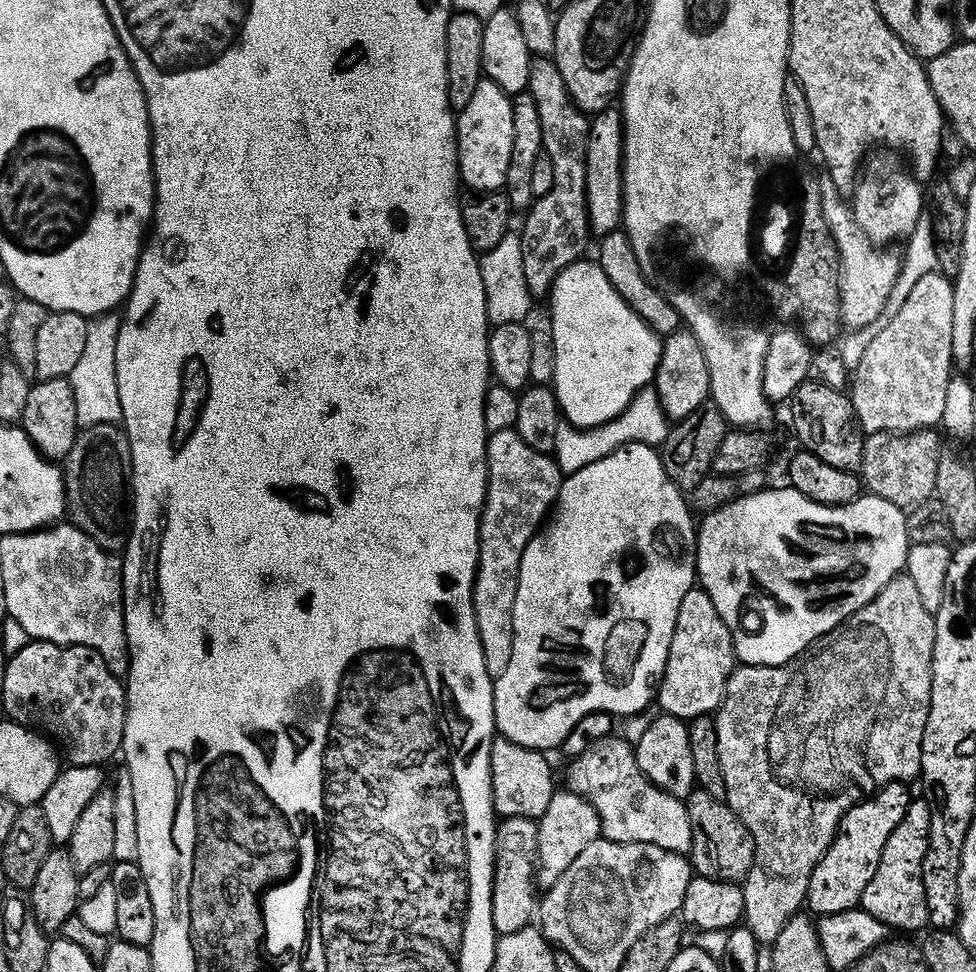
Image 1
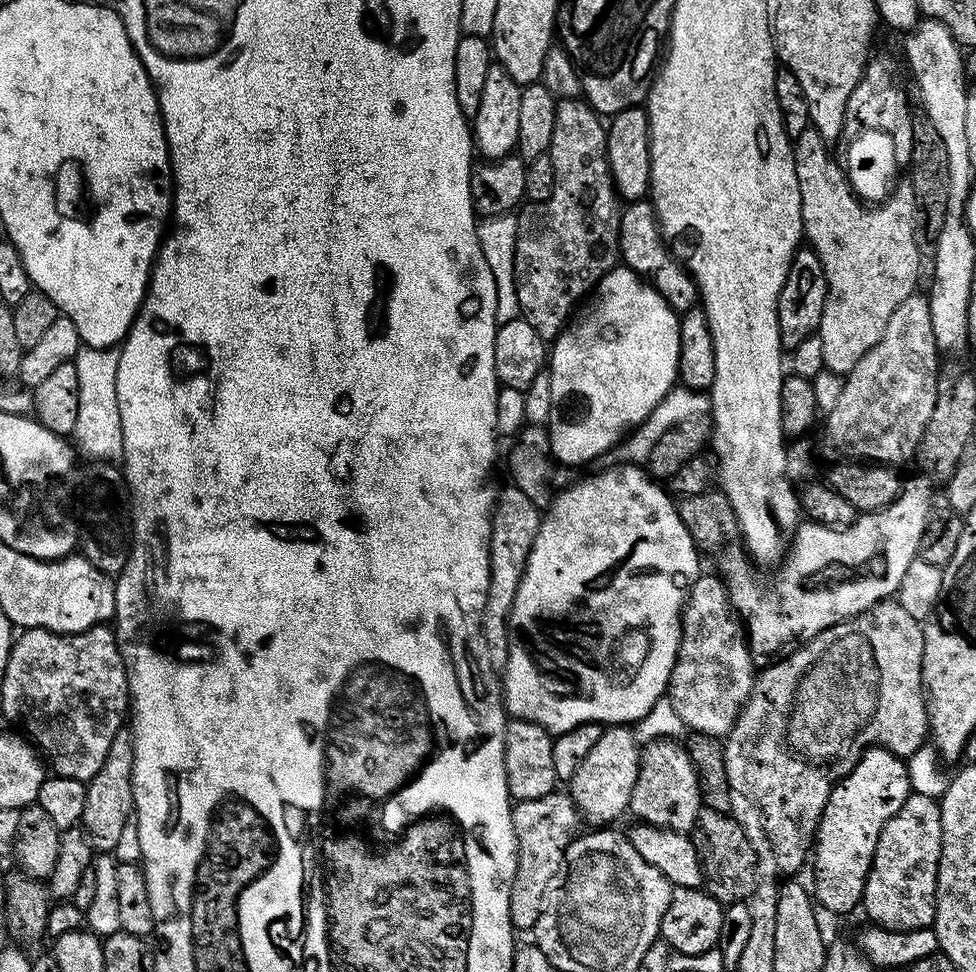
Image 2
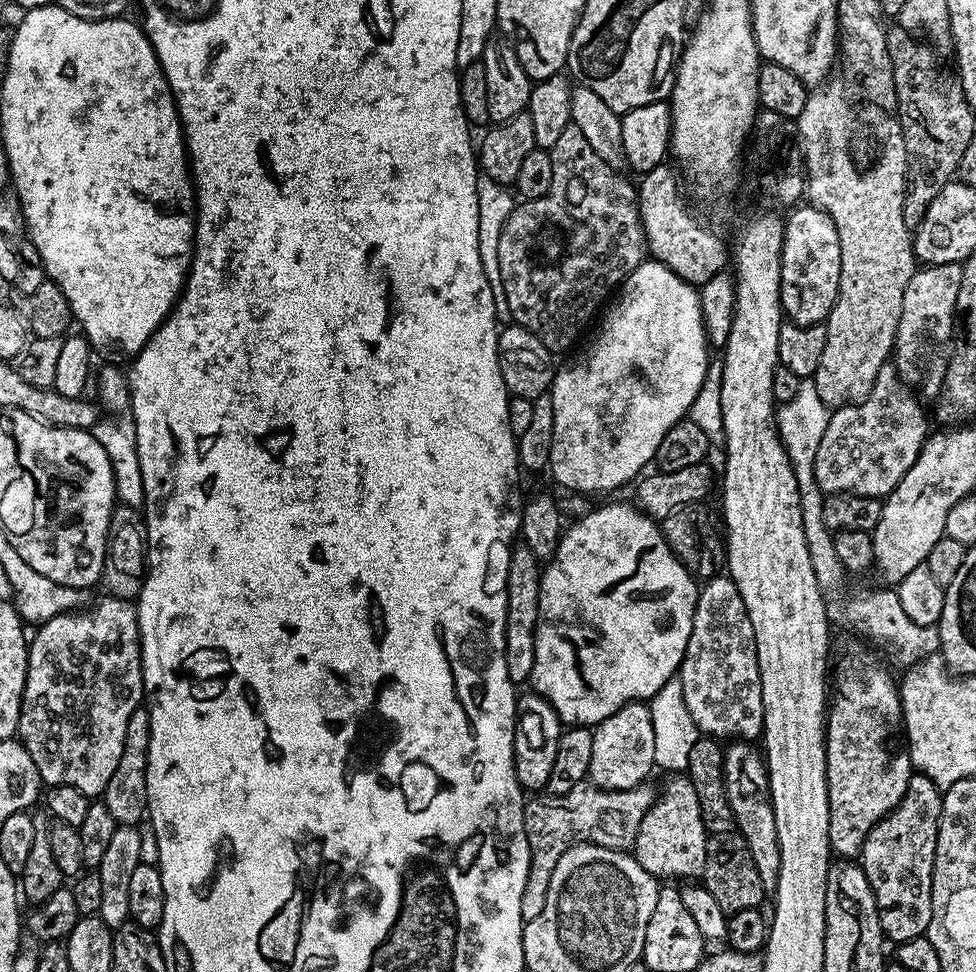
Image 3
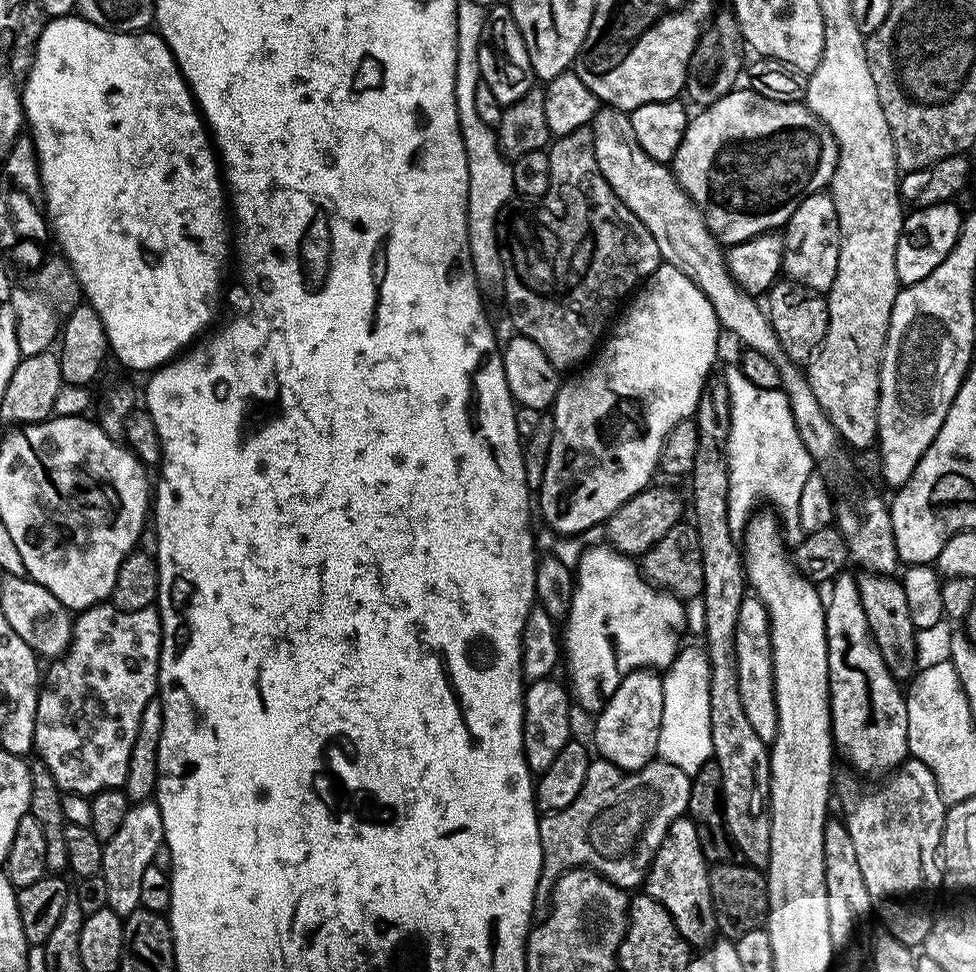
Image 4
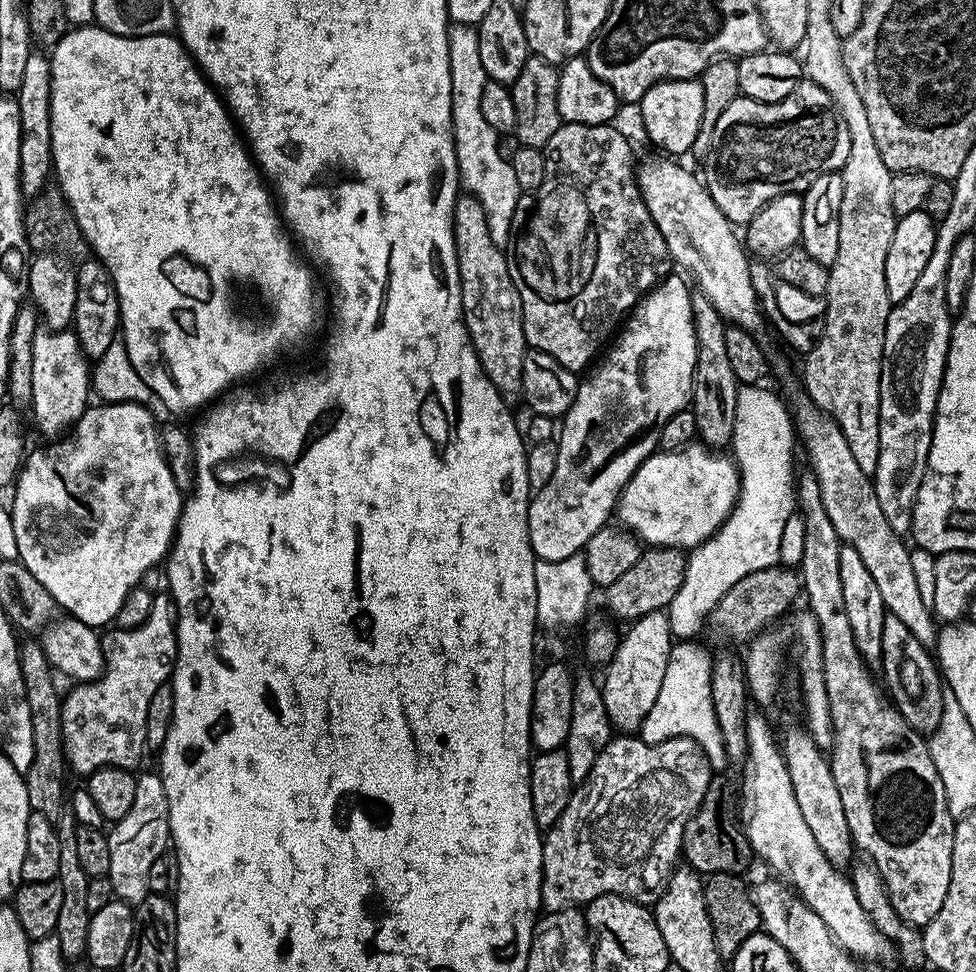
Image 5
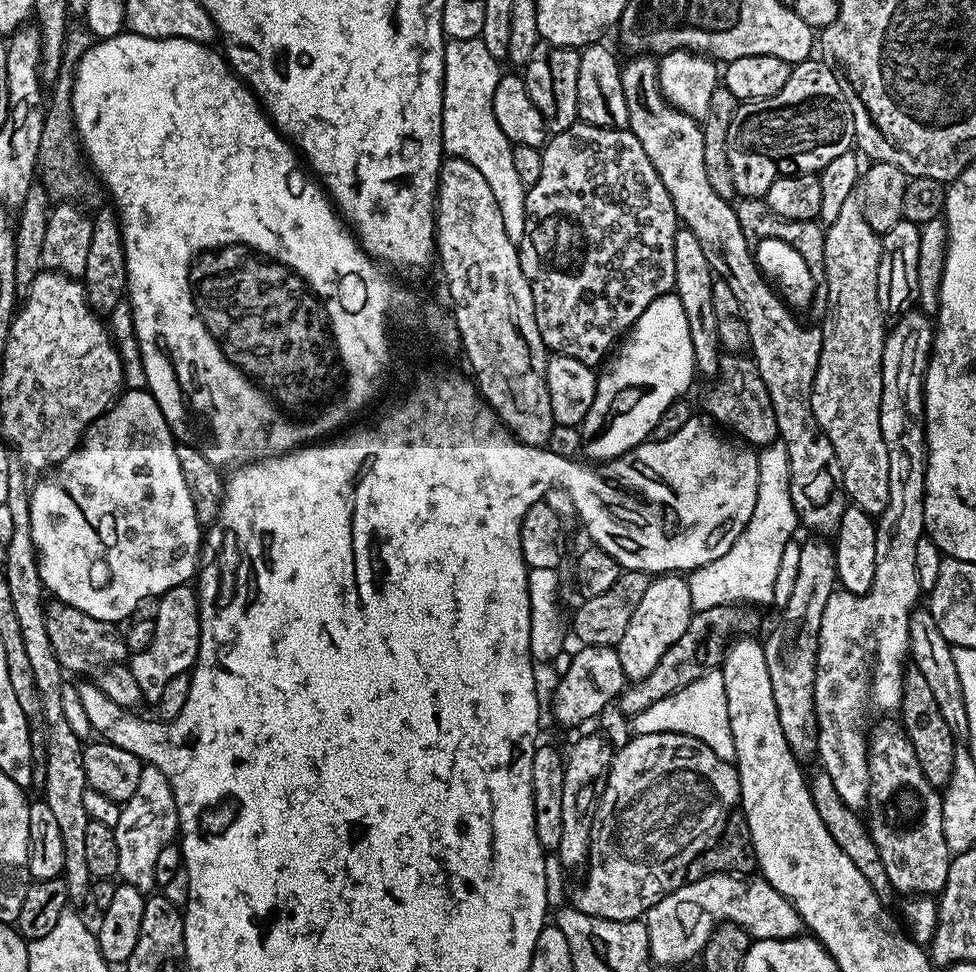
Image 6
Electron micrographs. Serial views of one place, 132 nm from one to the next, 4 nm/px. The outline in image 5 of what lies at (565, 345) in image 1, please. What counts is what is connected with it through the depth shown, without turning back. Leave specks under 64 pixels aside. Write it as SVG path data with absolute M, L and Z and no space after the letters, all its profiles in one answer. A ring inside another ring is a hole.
M665 276L641 299L627 317L628 332L621 331L615 337L616 345L603 353L600 368L593 367L577 383L576 397L568 416L580 416L580 452L561 451L556 472L528 502L528 540L537 560L561 560L577 555L586 542L594 538L596 531L611 521L608 519L613 519L616 502L626 482L630 482L640 463L657 451L658 429L671 416L689 407L696 365L696 339L690 310L690 284L680 276Z

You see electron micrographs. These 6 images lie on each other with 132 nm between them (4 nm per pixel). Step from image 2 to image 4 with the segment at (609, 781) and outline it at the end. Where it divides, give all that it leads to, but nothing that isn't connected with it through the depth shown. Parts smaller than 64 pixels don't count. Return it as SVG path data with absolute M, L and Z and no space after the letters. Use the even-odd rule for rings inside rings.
M648 668L627 672L614 694L600 709L596 720L596 748L603 759L625 772L637 772L656 756L658 734L662 726L661 673Z

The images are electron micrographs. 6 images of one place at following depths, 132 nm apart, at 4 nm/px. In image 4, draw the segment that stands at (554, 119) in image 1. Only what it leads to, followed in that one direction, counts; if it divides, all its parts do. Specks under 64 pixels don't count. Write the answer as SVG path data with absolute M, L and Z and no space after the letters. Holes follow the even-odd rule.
M591 127L555 137L547 153L550 158L550 190L542 198L544 208L536 212L536 220L544 228L536 228L534 221L523 220L520 216L503 225L500 249L504 263L502 293L508 303L508 316L516 327L515 331L533 340L557 370L575 369L583 365L601 343L605 335L604 327L608 319L610 324L617 311L616 303L628 291L631 293L637 285L647 280L662 261L654 234L650 234L650 230L638 222L636 215L621 202L618 194L614 194L606 178L602 178L594 158Z

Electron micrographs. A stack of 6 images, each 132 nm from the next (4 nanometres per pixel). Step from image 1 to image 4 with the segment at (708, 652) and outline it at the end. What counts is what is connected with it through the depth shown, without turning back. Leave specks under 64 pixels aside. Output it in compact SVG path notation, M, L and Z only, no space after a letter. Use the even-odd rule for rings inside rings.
M746 596L739 608L735 648L742 710L746 710L746 718L750 718L750 726L754 726L758 738L762 738L764 744L771 745L772 739L776 736L776 699L772 685L772 639L769 634L768 611L755 596Z

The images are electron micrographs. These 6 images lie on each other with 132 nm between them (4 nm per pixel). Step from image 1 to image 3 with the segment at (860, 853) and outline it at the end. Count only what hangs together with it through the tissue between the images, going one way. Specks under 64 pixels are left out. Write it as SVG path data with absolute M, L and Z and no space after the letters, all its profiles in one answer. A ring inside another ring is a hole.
M848 638L840 648L840 661L830 672L830 707L826 712L826 782L828 783L828 847L837 857L859 857L868 832L902 802L914 775L911 758L888 749L888 731L902 724L897 681L872 657L869 645L860 638Z

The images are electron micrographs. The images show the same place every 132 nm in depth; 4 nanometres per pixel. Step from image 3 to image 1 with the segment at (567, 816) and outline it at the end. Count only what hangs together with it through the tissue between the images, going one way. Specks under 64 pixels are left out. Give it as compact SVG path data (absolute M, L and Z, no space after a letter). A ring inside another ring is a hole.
M521 816L503 817L496 825L496 870L492 873L492 917L494 918L494 930L500 936L514 934L514 930L522 930L533 923L534 913L538 908L536 866L538 863L539 833L536 820Z

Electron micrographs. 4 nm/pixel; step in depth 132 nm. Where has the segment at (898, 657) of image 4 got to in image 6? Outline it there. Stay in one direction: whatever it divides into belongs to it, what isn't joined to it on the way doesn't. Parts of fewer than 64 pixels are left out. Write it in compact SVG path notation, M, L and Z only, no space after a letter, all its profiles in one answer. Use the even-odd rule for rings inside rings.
M905 671L904 699L900 702L898 716L904 719L903 735L907 736L914 746L914 754L918 758L918 766L922 766L922 774L926 774L926 782L933 784L937 790L943 789L952 773L958 741L953 736L950 726L946 726L942 710L938 710L938 702L934 699L934 693L926 683L926 678L922 678L918 671Z

